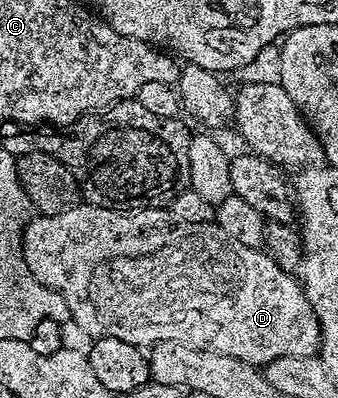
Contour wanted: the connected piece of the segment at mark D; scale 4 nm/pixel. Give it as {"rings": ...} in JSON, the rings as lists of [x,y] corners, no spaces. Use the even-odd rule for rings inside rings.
{"rings":[[[77,203],[70,209],[62,210],[51,217],[35,216],[27,221],[20,238],[22,258],[26,261],[28,271],[51,294],[59,293],[70,317],[90,336],[90,339],[111,337],[124,339],[124,343],[132,343],[139,347],[153,347],[161,341],[180,343],[188,347],[196,347],[204,351],[212,351],[216,355],[228,355],[232,359],[240,359],[255,367],[264,367],[272,363],[272,359],[284,359],[286,355],[313,357],[319,352],[322,344],[320,323],[316,319],[316,311],[312,311],[312,303],[308,303],[306,292],[302,290],[299,278],[294,273],[285,273],[273,261],[269,253],[262,249],[244,247],[244,243],[236,243],[228,239],[218,230],[217,225],[201,225],[200,223],[176,223],[171,221],[165,208],[136,209],[129,213],[121,213],[115,209],[101,209],[95,205]]]}

